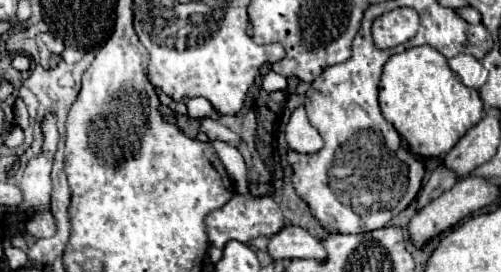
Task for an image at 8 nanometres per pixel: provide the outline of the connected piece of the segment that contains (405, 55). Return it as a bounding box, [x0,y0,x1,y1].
[379,46,483,158]

